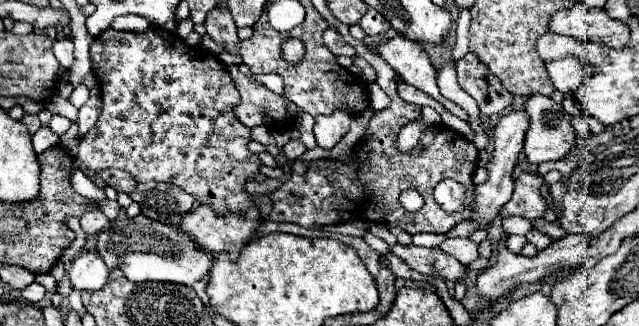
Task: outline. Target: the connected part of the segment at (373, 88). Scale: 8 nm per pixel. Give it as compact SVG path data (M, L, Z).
M371 83L371 85L369 85L369 97L371 97L371 107L373 107L375 111L387 109L387 107L391 105L389 95L387 95L377 83Z

